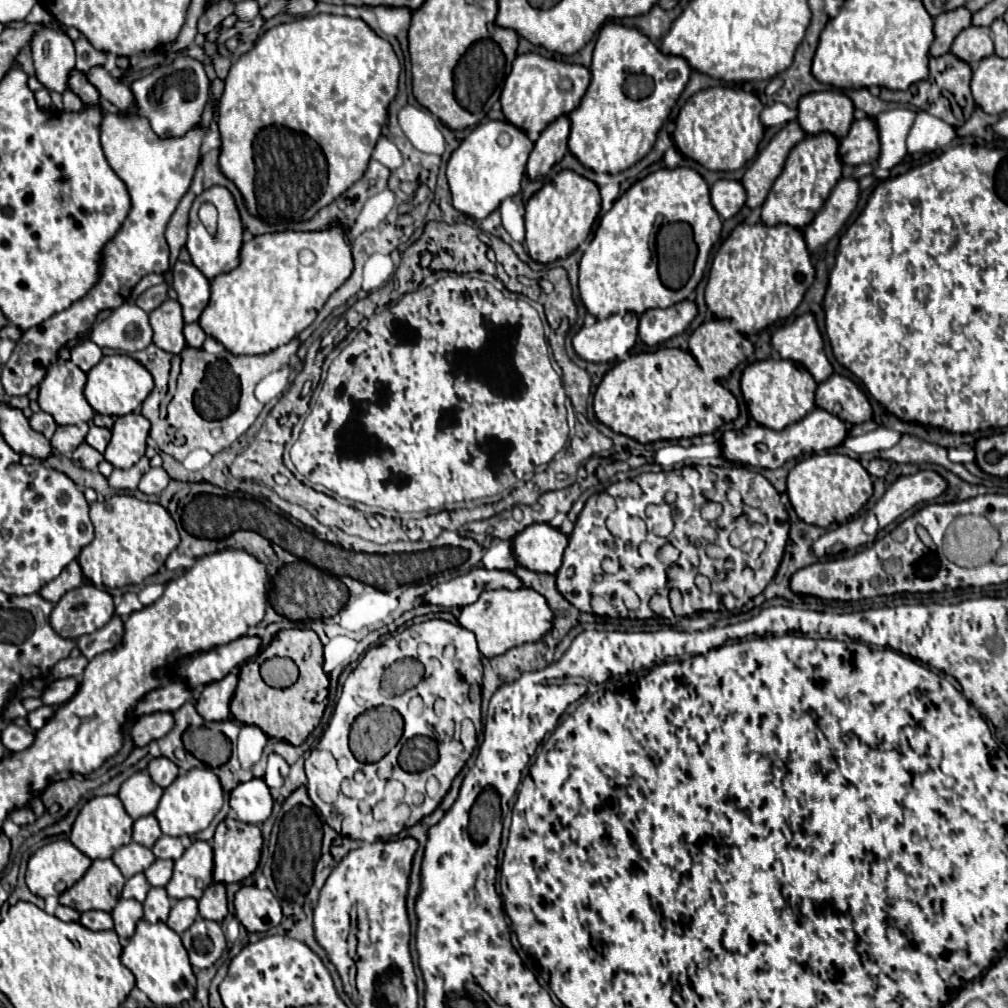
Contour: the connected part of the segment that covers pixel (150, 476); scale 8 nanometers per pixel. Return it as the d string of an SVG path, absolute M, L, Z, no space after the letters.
M151 468L139 482L139 490L143 494L159 494L169 484L169 474L163 468Z

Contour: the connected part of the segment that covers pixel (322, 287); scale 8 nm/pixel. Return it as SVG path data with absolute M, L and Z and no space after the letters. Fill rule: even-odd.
M341 222L317 232L283 230L261 234L243 244L241 264L235 270L213 278L211 300L203 310L199 324L207 336L213 336L233 354L265 354L281 344L287 344L301 330L305 330L315 320L317 312L323 308L327 298L337 288L341 288L351 274L353 274L353 252L351 244L347 242L347 228ZM303 248L315 252L315 262L311 266L299 264L297 256Z

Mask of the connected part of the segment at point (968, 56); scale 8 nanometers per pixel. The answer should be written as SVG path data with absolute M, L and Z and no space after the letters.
M969 26L969 28L965 28L953 40L951 52L959 60L963 60L963 62L967 62L975 68L981 58L987 58L995 52L993 40L991 40L991 30L987 26Z

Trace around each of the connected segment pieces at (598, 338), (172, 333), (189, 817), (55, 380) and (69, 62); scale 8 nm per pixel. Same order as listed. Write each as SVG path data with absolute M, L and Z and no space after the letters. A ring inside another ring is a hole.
M611 314L573 336L575 352L589 362L611 362L627 354L637 340L637 314Z
M167 298L161 306L157 306L149 314L149 322L153 328L155 346L171 354L179 354L185 348L183 316L181 316L181 304L177 300Z
M191 768L189 772L177 776L171 786L165 788L161 802L155 810L155 818L167 836L191 836L209 826L213 816L223 806L223 788L217 774L209 768Z
M57 360L49 366L39 384L39 406L51 414L57 424L79 424L93 418L93 408L83 396L85 372L71 360Z
M51 20L51 24L43 26L39 32L33 34L31 52L33 52L37 80L47 90L65 92L67 76L75 68L73 40L67 36L65 28L57 20ZM45 42L49 42L47 54L43 52Z

